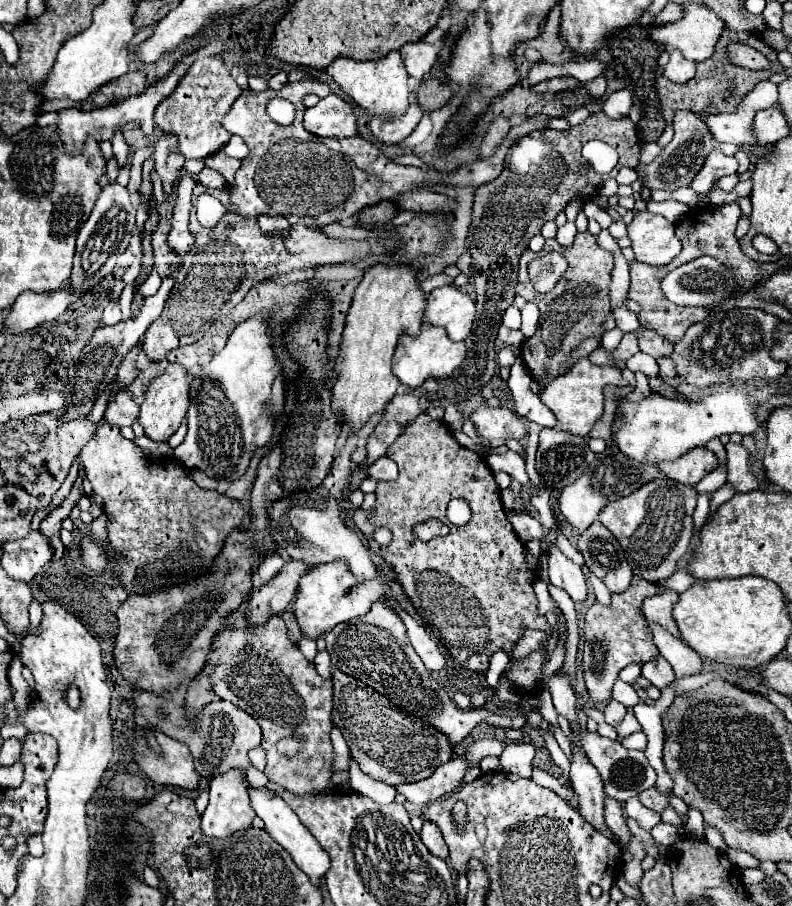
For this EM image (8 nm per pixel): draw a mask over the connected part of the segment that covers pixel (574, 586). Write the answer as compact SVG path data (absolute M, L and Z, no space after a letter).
M554 542L548 544L548 578L554 586L566 590L574 602L586 600L588 588L582 568L566 558Z

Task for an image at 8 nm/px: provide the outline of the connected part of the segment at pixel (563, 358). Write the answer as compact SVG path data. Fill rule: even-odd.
M578 232L572 246L560 246L556 240L546 240L546 250L562 252L568 260L568 270L562 274L558 284L552 292L538 292L526 274L526 258L520 258L520 274L516 284L516 294L524 296L528 302L534 302L540 308L540 322L538 330L532 338L524 340L522 344L522 358L532 378L540 382L544 388L556 376L562 376L568 370L570 354L590 336L602 338L606 332L604 320L610 314L610 282L614 270L614 258L608 250L596 244L596 238L590 232Z

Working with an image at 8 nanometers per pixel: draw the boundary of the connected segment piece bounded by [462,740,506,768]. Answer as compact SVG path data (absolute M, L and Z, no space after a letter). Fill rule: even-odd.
M478 740L466 748L462 758L468 760L470 768L474 768L488 756L500 756L504 748L506 748L506 742L500 742L500 740Z

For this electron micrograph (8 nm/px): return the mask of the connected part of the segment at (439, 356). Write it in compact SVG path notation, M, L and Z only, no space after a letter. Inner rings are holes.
M424 322L422 324L422 332L418 336L402 334L402 338L398 340L396 354L392 358L392 372L404 386L418 388L430 376L434 376L434 378L450 376L450 372L454 372L460 366L464 356L466 356L464 342L452 342L446 336L444 328L438 328L438 326L432 326L432 324Z

